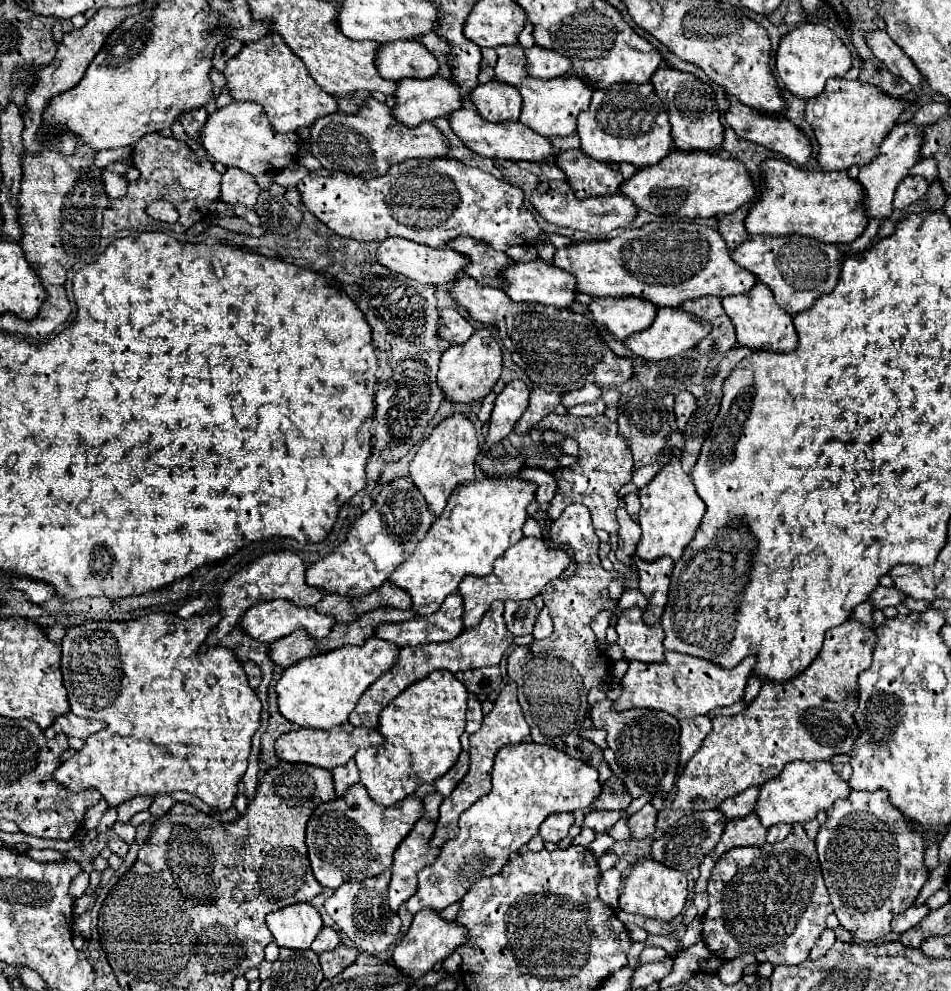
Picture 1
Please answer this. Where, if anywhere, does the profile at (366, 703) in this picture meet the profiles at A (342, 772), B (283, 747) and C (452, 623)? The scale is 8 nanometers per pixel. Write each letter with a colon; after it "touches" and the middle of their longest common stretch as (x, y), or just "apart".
A: apart
B: touches (361, 725)
C: touches (433, 641)

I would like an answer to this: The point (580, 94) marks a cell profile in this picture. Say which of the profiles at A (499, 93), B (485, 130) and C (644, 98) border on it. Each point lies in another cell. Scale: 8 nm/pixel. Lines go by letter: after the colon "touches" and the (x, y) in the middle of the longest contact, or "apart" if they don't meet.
A: touches (521, 102)
B: touches (532, 130)
C: touches (584, 110)

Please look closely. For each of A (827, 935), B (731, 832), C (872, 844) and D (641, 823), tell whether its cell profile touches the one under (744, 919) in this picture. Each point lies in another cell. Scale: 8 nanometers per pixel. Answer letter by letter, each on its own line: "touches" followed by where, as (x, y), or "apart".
A: touches (815, 942)
B: touches (739, 847)
C: touches (822, 876)
D: apart

